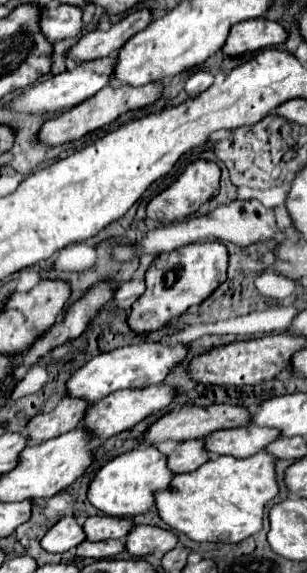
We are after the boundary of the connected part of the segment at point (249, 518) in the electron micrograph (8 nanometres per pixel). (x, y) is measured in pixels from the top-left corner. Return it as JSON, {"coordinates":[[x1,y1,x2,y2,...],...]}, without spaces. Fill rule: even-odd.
{"coordinates":[[256,452,250,458,218,456,210,458,198,470,174,476,170,490,158,490,154,494,154,506,160,520,170,530,186,534,194,542,228,542,236,544,262,528,264,506,278,494,274,476,274,458,270,454]]}

